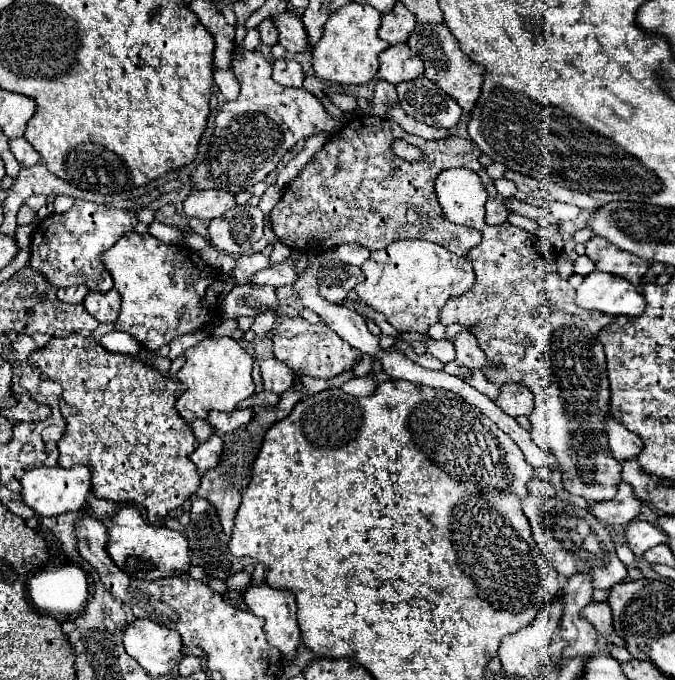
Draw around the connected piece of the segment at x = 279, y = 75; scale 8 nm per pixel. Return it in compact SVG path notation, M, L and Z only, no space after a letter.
M280 59L280 61L274 61L272 79L276 83L286 85L286 87L302 87L304 71L302 71L298 61L294 61L294 59Z

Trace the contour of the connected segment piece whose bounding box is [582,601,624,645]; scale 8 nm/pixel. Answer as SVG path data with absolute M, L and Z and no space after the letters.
M590 603L588 609L582 609L582 615L588 617L588 621L594 625L594 629L612 645L624 645L624 641L618 637L612 625L612 609L610 605L604 603Z

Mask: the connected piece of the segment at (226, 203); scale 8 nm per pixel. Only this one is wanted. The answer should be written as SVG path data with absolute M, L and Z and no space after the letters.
M222 189L194 191L184 201L184 213L200 219L214 219L236 205L234 195Z

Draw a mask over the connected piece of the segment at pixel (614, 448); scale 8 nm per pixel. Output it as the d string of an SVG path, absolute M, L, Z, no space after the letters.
M606 417L602 421L604 431L608 435L608 449L616 459L632 459L642 449L642 441L636 433L628 431L622 423L618 423L614 417Z

